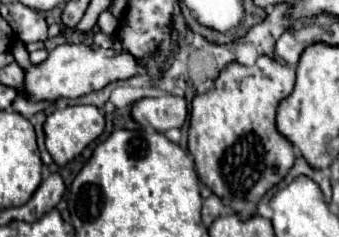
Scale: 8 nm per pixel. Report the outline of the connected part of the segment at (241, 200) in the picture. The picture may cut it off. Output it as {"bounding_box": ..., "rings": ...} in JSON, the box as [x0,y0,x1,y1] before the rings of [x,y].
{"bounding_box":[188,56,296,220],"rings":[[[260,56],[254,66],[240,66],[236,62],[228,64],[214,82],[216,84],[210,92],[192,100],[188,152],[194,158],[196,172],[202,184],[208,186],[212,194],[216,194],[224,202],[224,206],[230,206],[230,210],[240,220],[250,220],[258,216],[258,202],[262,200],[262,196],[278,182],[282,182],[296,162],[294,146],[276,130],[278,104],[288,98],[294,88],[294,70],[268,56]]]}

